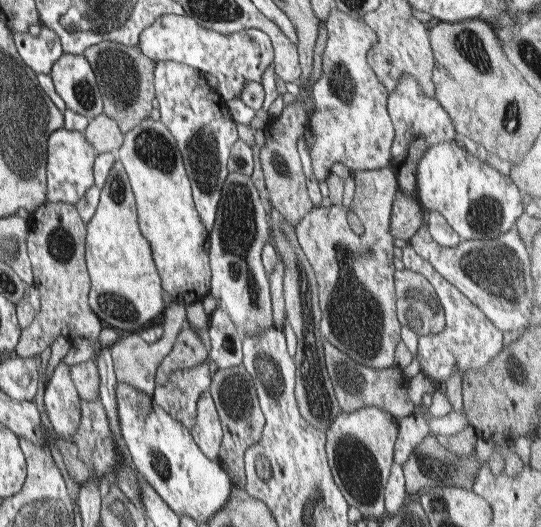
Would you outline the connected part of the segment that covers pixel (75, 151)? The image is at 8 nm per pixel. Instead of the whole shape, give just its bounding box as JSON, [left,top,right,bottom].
[47,127,97,205]

